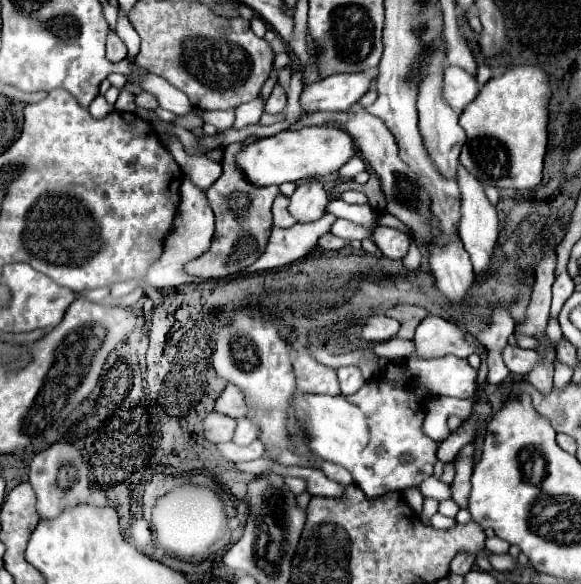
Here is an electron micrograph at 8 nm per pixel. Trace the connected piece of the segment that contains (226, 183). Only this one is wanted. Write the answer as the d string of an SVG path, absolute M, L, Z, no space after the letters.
M233 143L225 147L223 175L205 191L215 213L215 235L211 249L197 261L187 265L187 273L201 279L223 279L229 275L243 273L257 257L265 251L267 239L271 235L271 203L279 193L279 187L255 187L243 179L235 169L235 153L243 149L243 143Z

